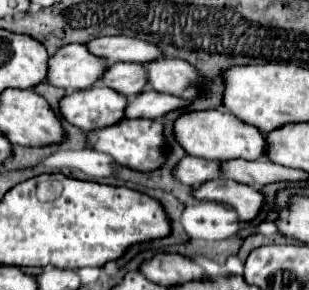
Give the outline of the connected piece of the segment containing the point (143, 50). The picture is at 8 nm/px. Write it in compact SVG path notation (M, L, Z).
M93 38L91 42L85 44L91 54L99 58L107 58L111 64L113 62L151 62L161 56L161 50L157 46L149 46L149 42L141 42L139 38Z

